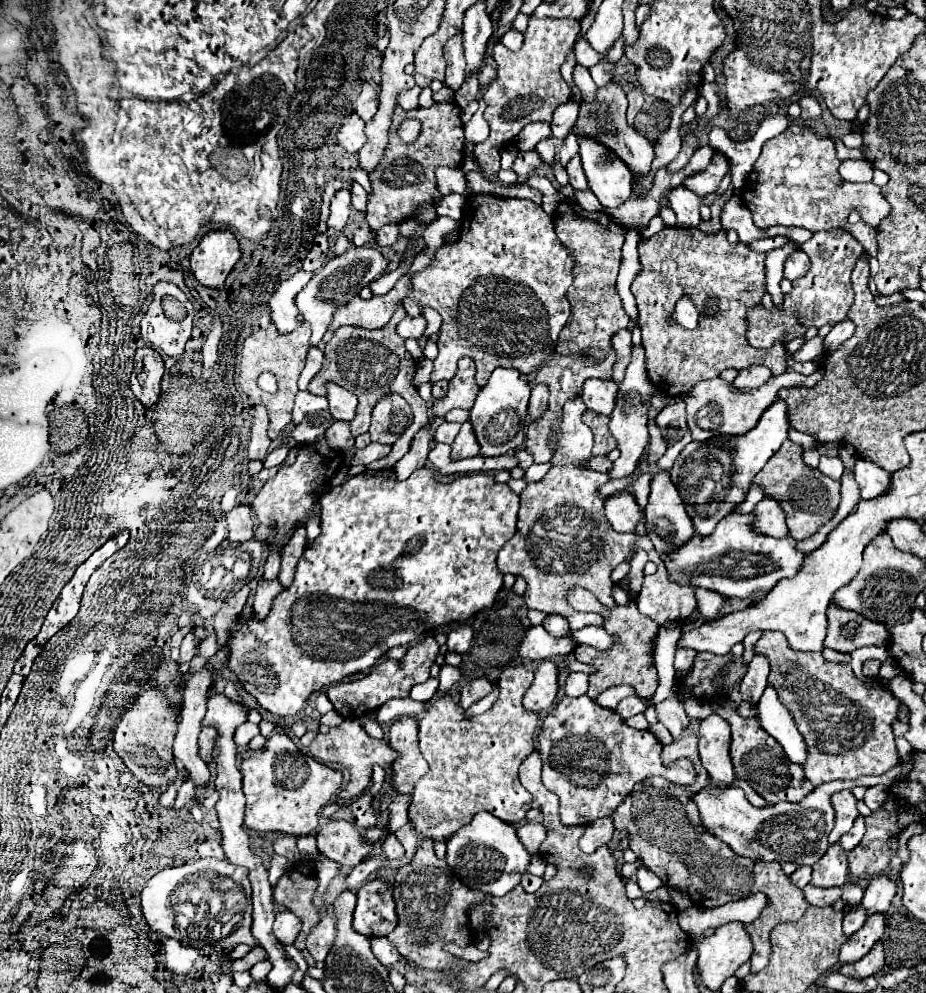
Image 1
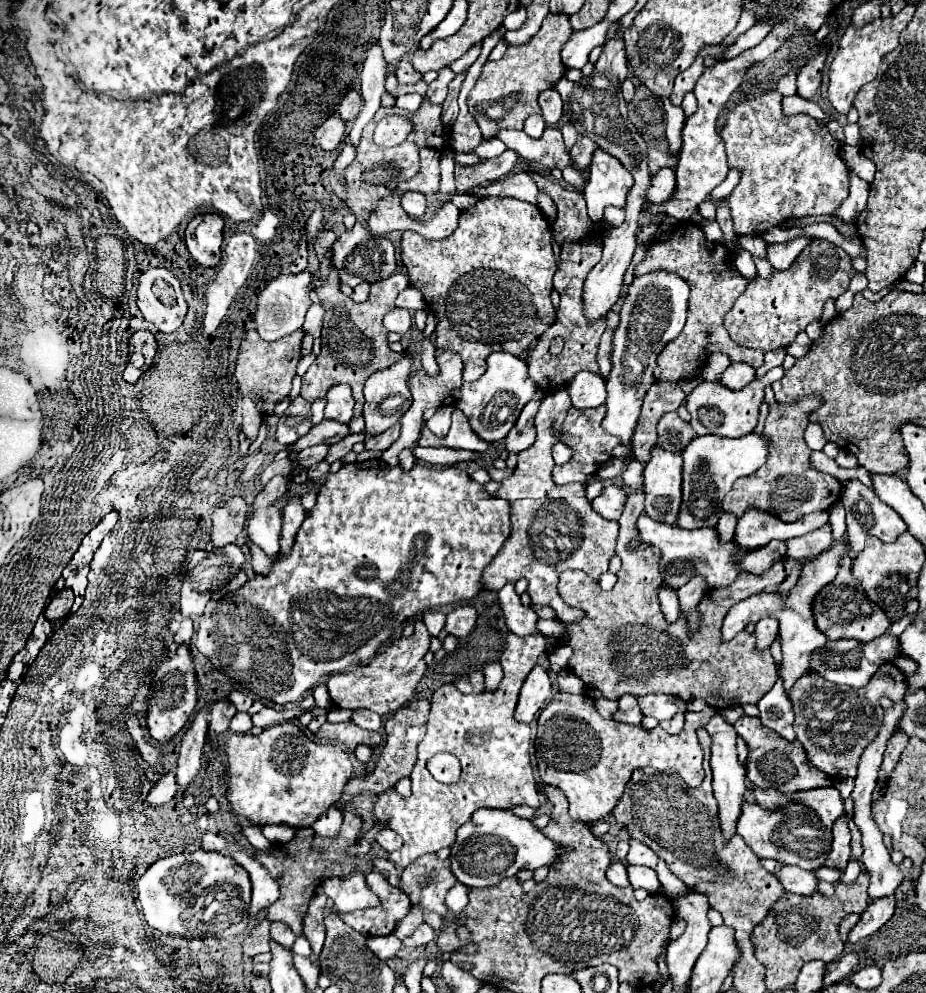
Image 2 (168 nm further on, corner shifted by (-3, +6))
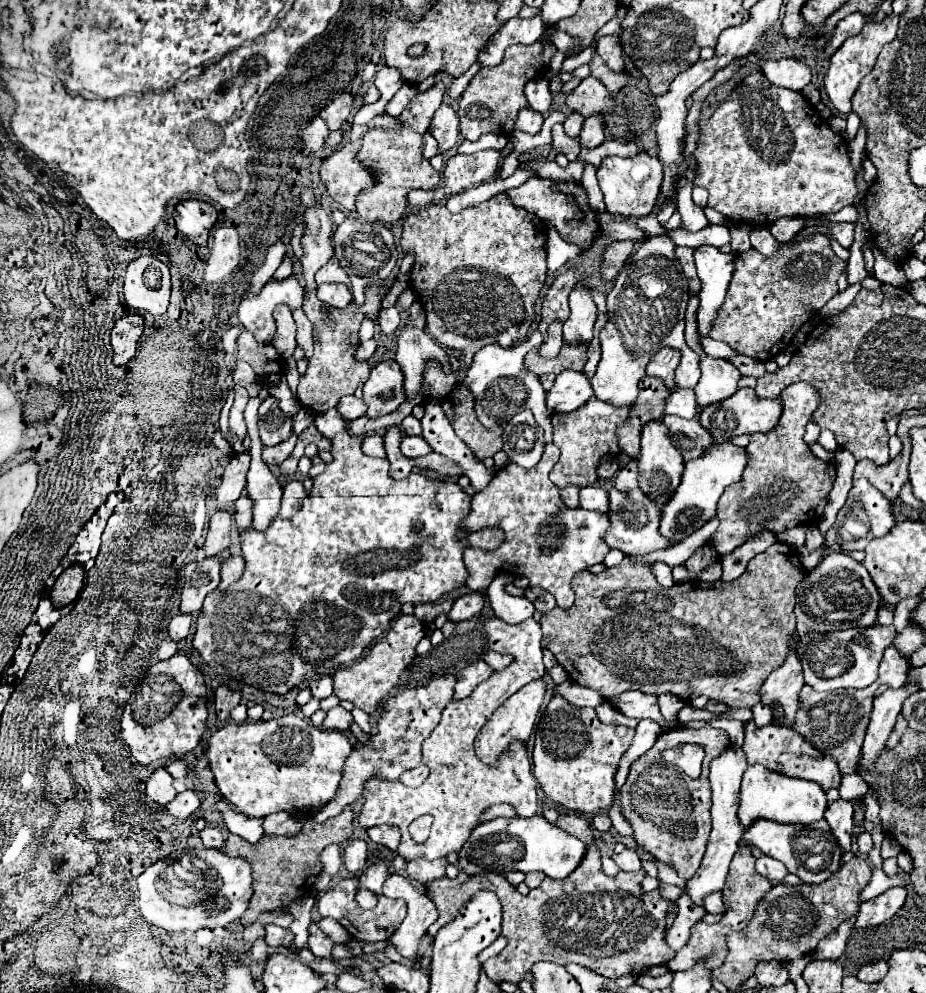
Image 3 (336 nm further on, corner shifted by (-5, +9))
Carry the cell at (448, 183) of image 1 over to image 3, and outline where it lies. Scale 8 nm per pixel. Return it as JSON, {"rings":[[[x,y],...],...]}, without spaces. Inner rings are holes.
{"rings":[[[438,80],[432,88],[416,94],[406,110],[400,114],[402,122],[406,124],[400,132],[396,130],[370,130],[364,136],[364,144],[360,148],[360,160],[366,162],[366,168],[372,172],[378,172],[376,186],[360,192],[356,200],[356,210],[364,222],[382,222],[382,224],[394,224],[402,220],[406,212],[406,194],[412,189],[433,189],[440,184],[440,174],[432,168],[430,160],[422,156],[424,148],[424,134],[428,132],[430,120],[434,112],[440,108],[442,100],[446,96],[446,84]]]}

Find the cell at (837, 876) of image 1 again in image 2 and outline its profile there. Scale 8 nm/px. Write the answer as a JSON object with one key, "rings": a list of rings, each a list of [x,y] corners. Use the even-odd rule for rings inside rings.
{"rings":[[[842,815],[832,825],[832,853],[826,859],[826,867],[832,869],[846,869],[846,863],[850,859],[850,829],[848,829],[848,817]]]}

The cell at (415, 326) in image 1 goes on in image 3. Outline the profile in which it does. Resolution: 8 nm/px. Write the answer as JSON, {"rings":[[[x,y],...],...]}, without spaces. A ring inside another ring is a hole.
{"rings":[[[386,308],[378,316],[378,328],[382,334],[394,334],[400,328],[400,322],[402,322],[402,318],[396,308]]]}

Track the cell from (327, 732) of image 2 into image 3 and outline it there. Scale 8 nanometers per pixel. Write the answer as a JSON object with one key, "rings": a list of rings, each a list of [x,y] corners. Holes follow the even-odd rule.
{"rings":[[[336,706],[336,708],[328,710],[322,728],[326,728],[326,730],[338,730],[338,732],[348,732],[352,722],[354,722],[352,714],[348,710],[344,710],[342,706]]]}

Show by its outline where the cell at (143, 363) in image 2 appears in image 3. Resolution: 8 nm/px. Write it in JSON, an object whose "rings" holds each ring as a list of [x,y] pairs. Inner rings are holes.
{"rings":[[[126,314],[112,328],[114,364],[126,366],[138,352],[138,340],[144,332],[144,318],[140,314]]]}

